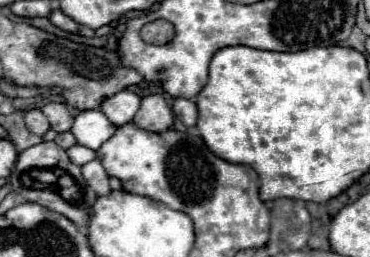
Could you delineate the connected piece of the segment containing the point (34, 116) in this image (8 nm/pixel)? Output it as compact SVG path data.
M37 108L25 112L25 124L27 124L29 132L33 132L37 136L43 136L49 130L49 122L47 122L45 114L41 110L37 110Z

